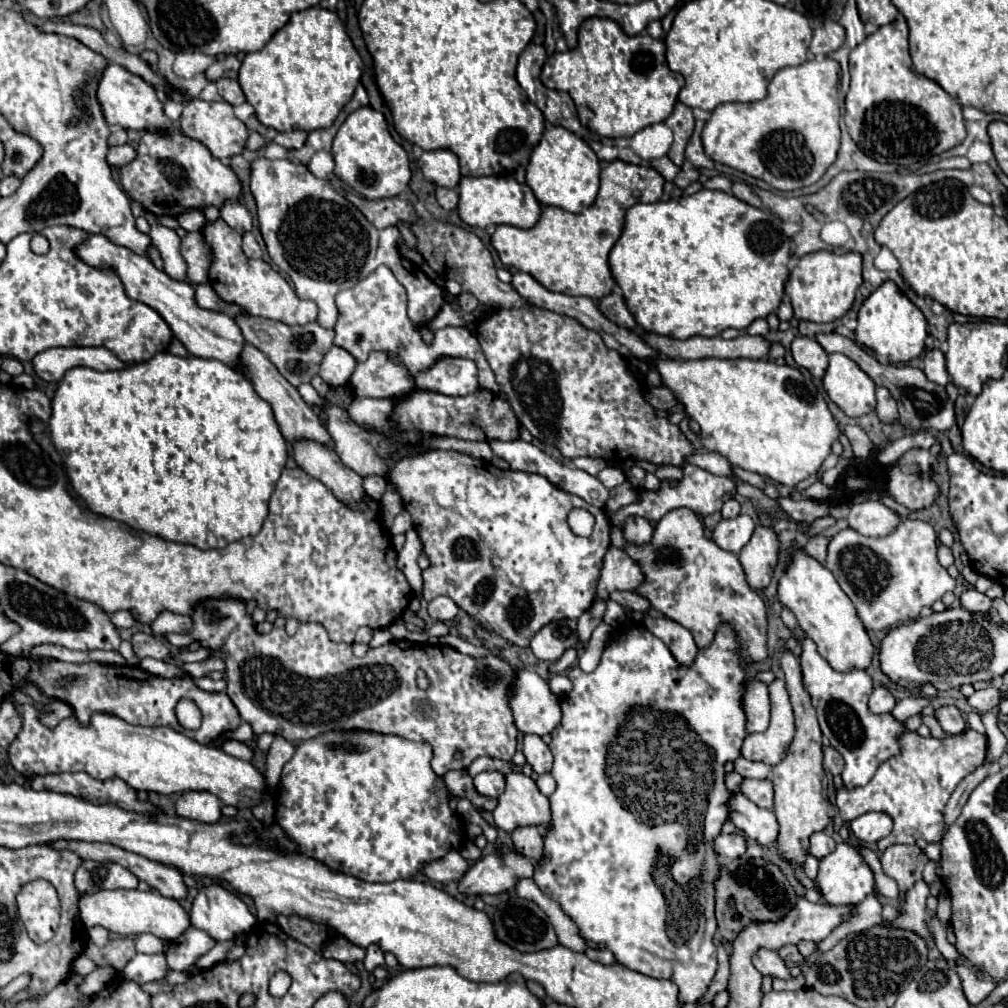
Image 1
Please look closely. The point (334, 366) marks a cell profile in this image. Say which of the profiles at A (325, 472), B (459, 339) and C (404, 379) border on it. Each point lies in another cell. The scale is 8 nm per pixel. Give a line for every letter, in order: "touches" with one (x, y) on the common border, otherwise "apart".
A: apart
B: touches (347, 351)
C: touches (352, 372)

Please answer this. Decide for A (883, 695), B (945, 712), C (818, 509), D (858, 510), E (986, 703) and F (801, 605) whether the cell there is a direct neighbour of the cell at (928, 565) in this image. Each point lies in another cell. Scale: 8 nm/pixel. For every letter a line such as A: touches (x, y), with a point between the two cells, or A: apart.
A: apart
B: apart
C: apart
D: touches (876, 536)
E: apart
F: touches (846, 595)

